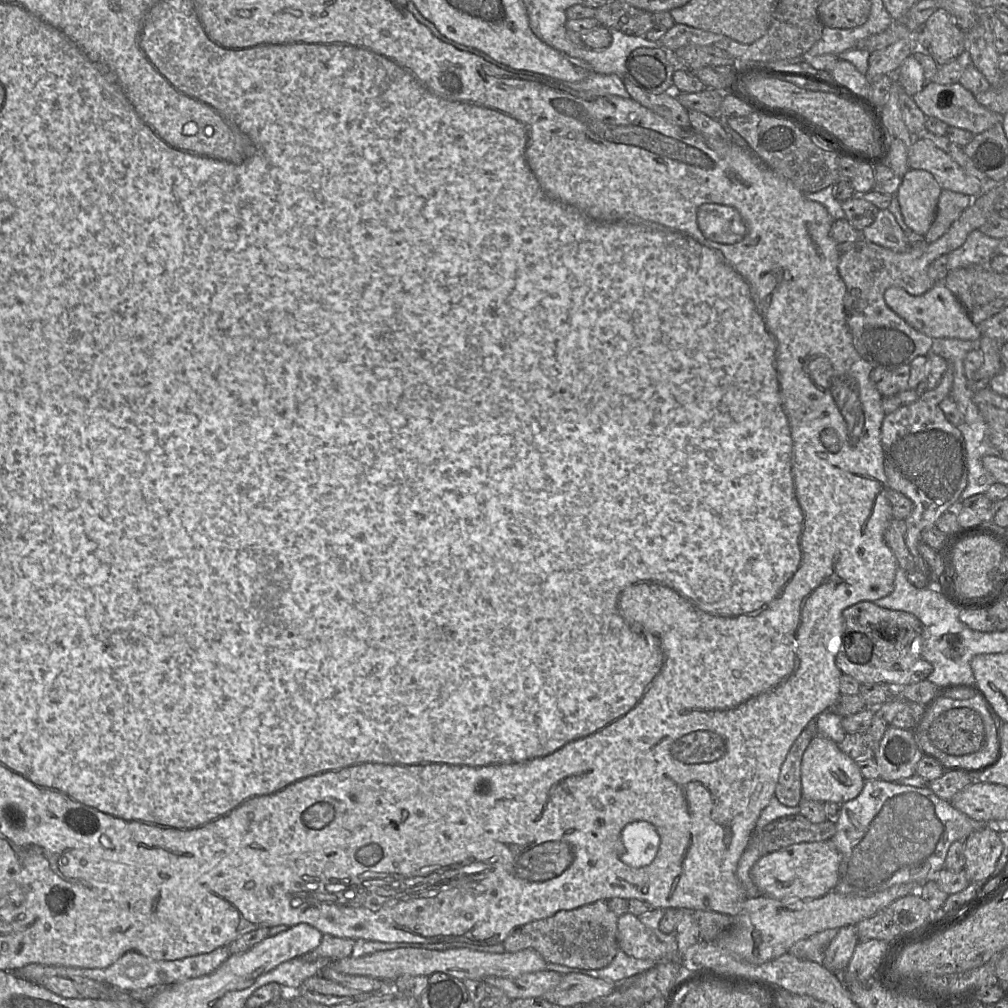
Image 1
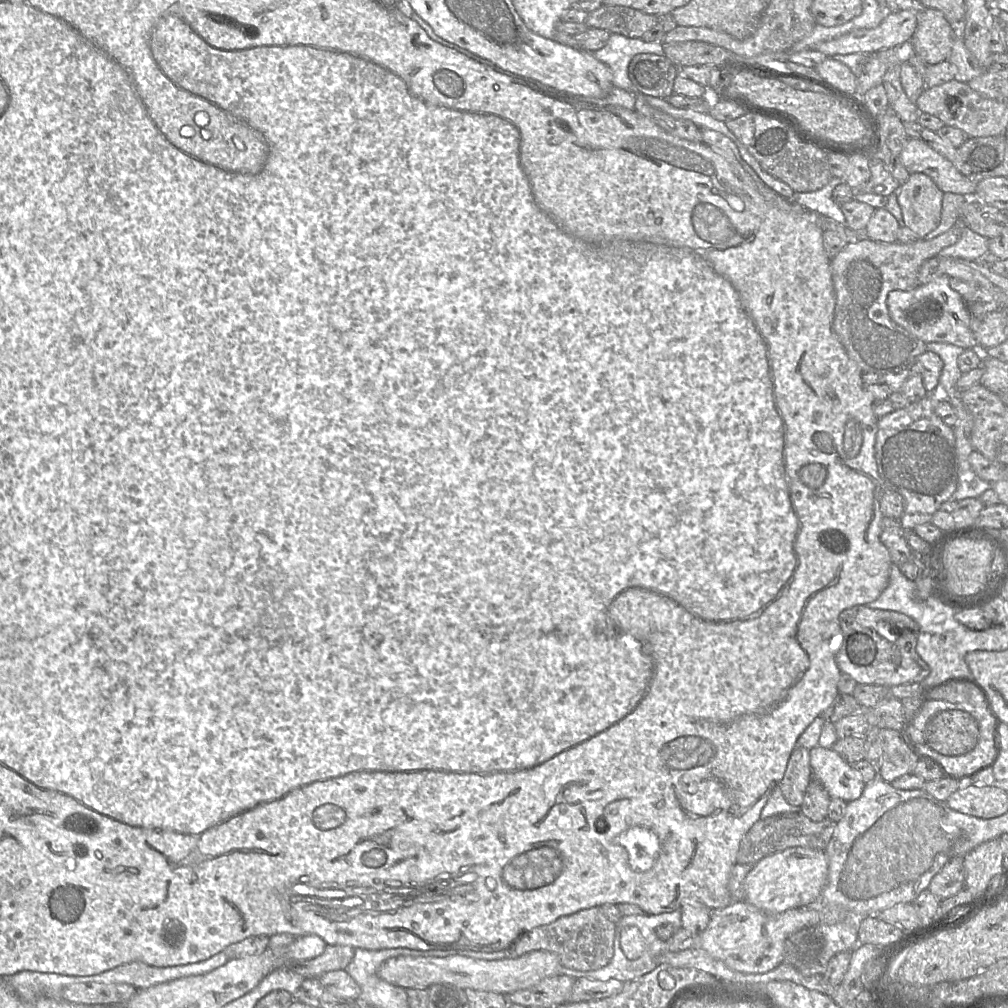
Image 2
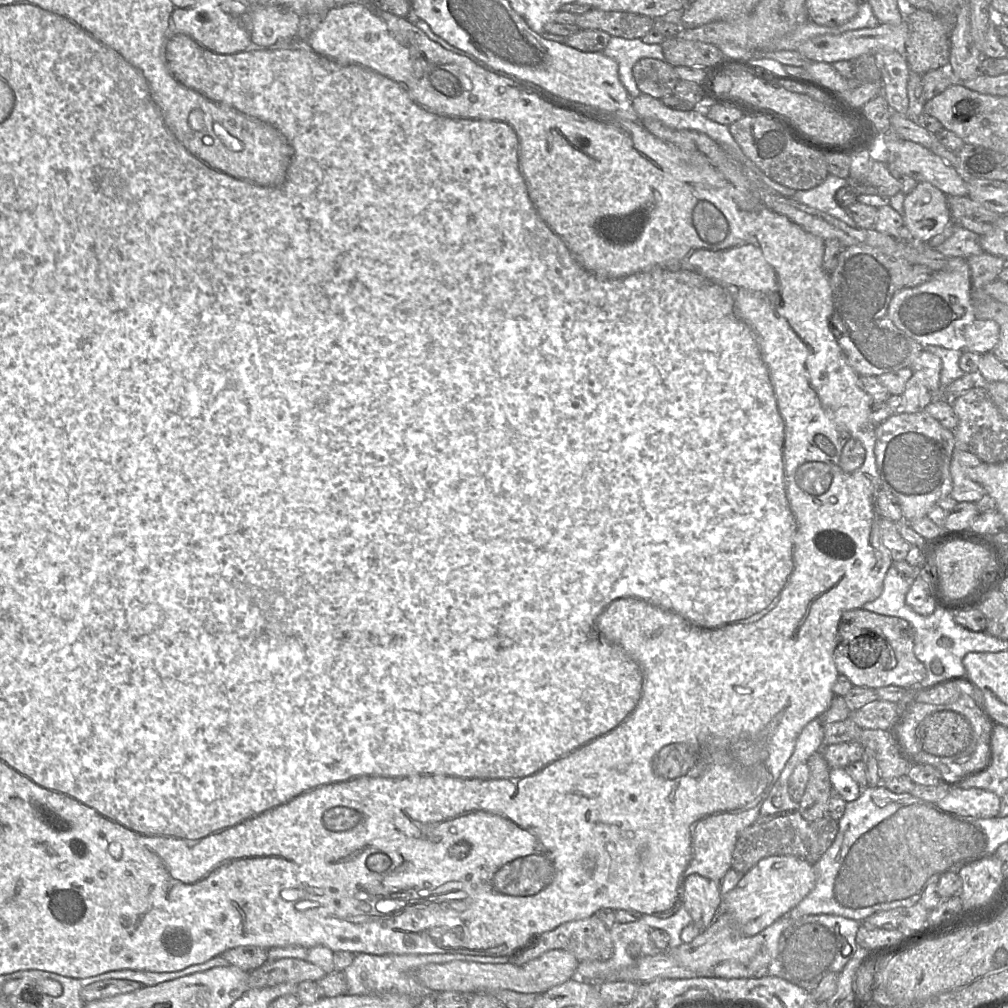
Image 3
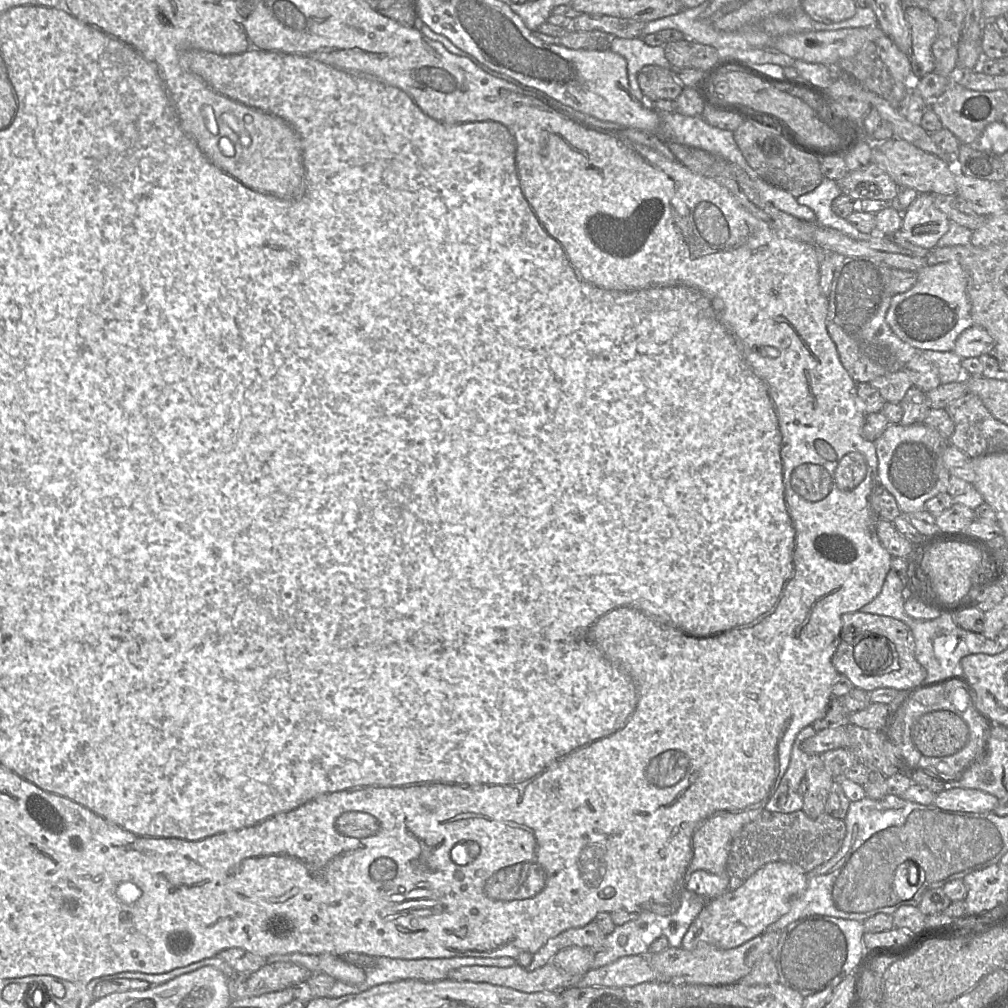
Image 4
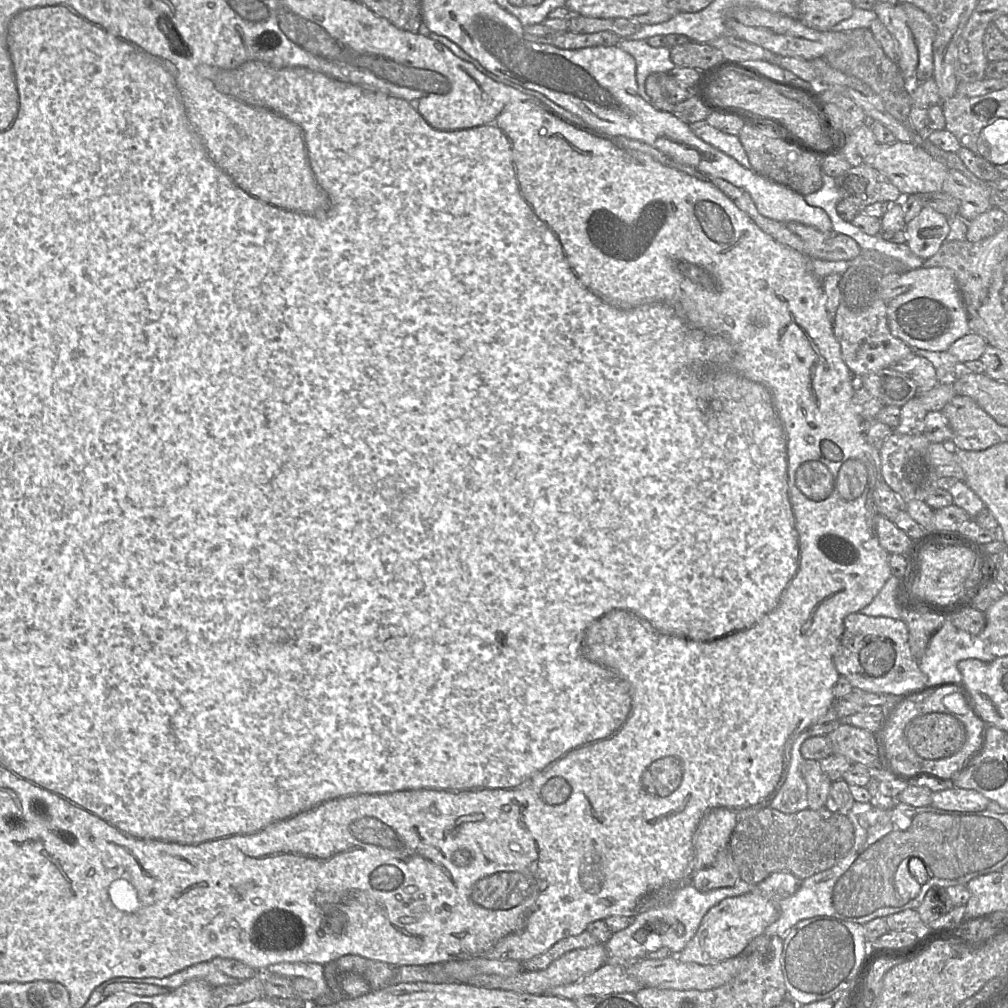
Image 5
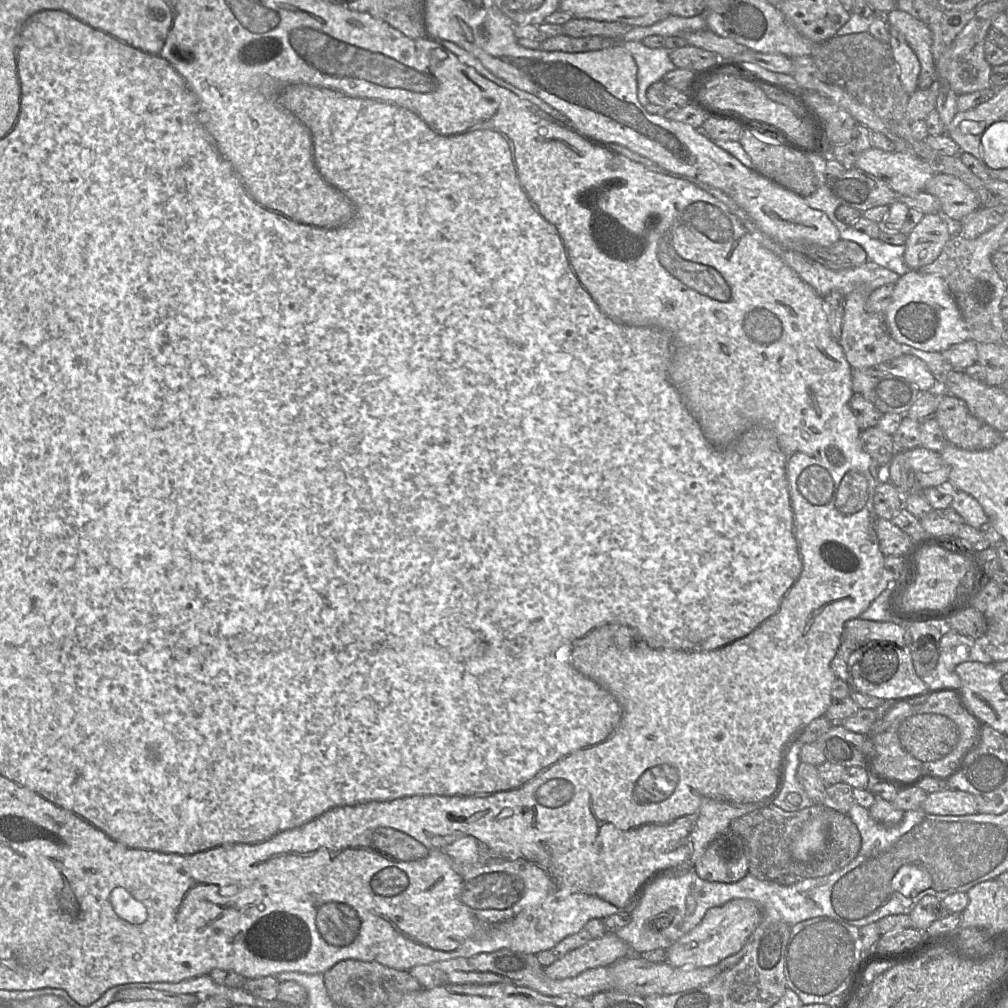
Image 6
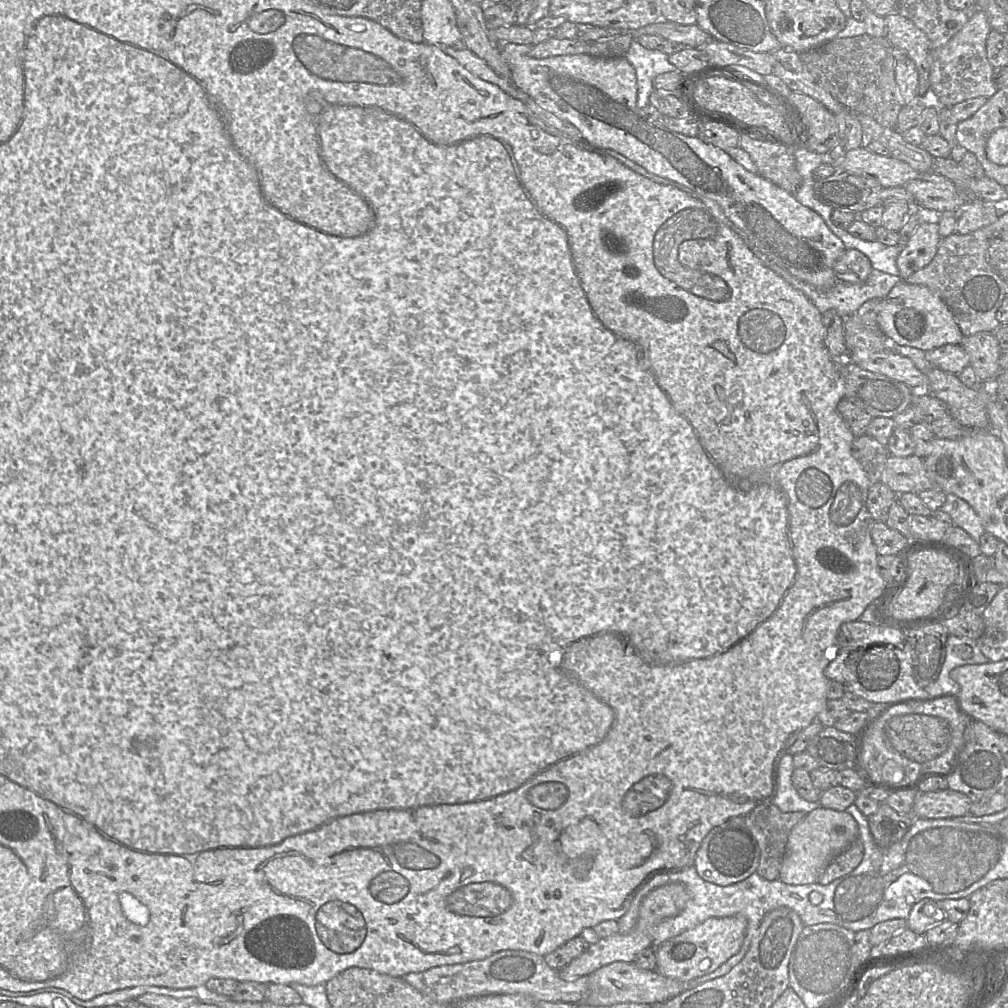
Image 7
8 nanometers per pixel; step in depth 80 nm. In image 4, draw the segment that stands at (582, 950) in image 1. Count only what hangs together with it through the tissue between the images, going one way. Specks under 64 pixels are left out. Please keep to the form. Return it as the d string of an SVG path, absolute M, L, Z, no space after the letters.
M594 920L582 928L568 929L549 939L543 947L532 955L530 963L522 968L527 971L541 968L560 950L568 947L588 948L597 953L604 948L606 936Z

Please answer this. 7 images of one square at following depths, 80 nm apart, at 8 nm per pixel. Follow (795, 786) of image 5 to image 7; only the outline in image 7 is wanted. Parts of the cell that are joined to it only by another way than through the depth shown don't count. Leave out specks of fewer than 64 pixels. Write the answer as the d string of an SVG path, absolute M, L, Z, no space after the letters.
M785 753L778 763L776 778L776 793L771 802L782 812L804 811L809 813L821 806L820 802L810 802L803 799L792 784L794 771L793 755Z

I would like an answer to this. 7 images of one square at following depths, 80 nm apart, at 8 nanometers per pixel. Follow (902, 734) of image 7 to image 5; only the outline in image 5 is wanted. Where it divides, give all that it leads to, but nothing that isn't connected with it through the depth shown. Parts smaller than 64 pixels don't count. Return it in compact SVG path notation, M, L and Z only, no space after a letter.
M946 713L915 717L905 727L904 734L913 751L925 760L952 756L966 741L964 724Z

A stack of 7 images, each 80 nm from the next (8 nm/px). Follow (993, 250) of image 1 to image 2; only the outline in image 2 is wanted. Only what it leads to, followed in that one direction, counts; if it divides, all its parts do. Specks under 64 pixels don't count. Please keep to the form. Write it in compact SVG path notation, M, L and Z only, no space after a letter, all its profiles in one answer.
M964 226L959 240L939 253L939 257L952 257L968 261L983 261L988 256L989 239Z

